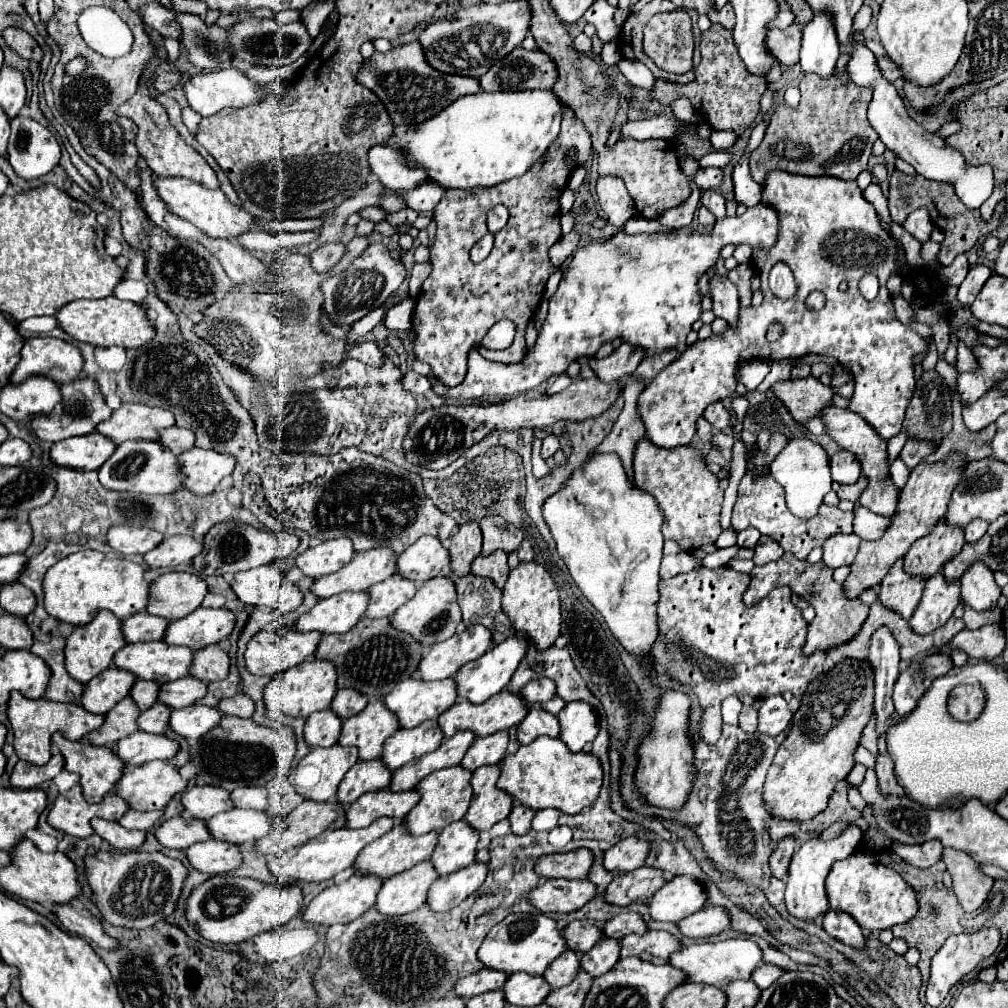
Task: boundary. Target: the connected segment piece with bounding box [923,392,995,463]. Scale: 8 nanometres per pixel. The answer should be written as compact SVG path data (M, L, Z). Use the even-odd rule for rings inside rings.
M955 392L952 399L952 416L953 416L953 431L949 435L945 435L945 439L941 441L939 449L929 457L923 459L923 462L934 463L943 459L949 451L961 451L967 455L969 461L973 459L985 459L991 457L991 439L995 435L993 425L985 427L981 431L969 431L963 425L962 406L960 396Z

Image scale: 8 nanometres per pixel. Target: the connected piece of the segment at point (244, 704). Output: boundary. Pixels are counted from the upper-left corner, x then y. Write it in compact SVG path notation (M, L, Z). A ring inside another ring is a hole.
M235 695L229 699L223 699L217 709L223 715L237 715L237 717L251 717L255 711L255 701L249 695Z

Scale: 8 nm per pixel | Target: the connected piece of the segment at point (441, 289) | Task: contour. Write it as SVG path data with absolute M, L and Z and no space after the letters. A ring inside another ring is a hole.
M569 109L563 119L561 135L523 177L505 181L497 187L487 187L485 191L449 189L433 209L437 221L437 237L431 245L433 271L421 287L413 313L413 353L419 361L429 363L435 377L449 387L455 387L465 379L469 351L481 343L483 335L499 319L511 319L517 325L513 345L505 351L489 351L479 345L479 353L489 361L517 363L527 351L525 327L543 299L549 275L555 273L547 251L561 237L559 197L569 175L565 153L575 149L577 165L583 165L591 155L591 139L583 123ZM499 203L509 209L509 221L495 233L495 245L489 257L481 263L473 263L469 251L483 235L487 235L487 213Z

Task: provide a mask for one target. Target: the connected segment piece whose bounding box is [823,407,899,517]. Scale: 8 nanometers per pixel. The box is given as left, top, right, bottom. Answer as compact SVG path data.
M829 407L823 415L823 423L827 425L829 437L835 439L839 443L841 449L845 451L853 451L853 455L857 455L857 461L861 463L861 471L863 475L869 479L867 489L861 493L859 503L867 509L871 509L873 513L879 515L893 515L895 507L897 507L897 487L889 475L889 455L887 455L887 441L881 439L881 435L877 435L873 431L873 427L869 427L869 423L865 423L865 419L861 419L861 415L849 411L849 409L839 409L839 407Z

